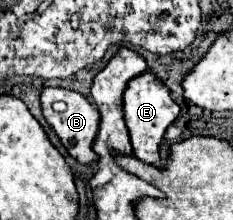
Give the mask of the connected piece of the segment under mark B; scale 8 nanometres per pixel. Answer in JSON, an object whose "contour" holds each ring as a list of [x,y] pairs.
{"contour":[[[44,87],[40,99],[42,99],[42,113],[44,113],[48,125],[56,131],[56,135],[60,137],[60,141],[68,149],[68,153],[84,165],[96,161],[98,155],[92,151],[92,143],[94,143],[94,137],[98,133],[100,115],[90,105],[90,101],[84,95],[76,93],[76,91],[60,89],[60,87]]]}

